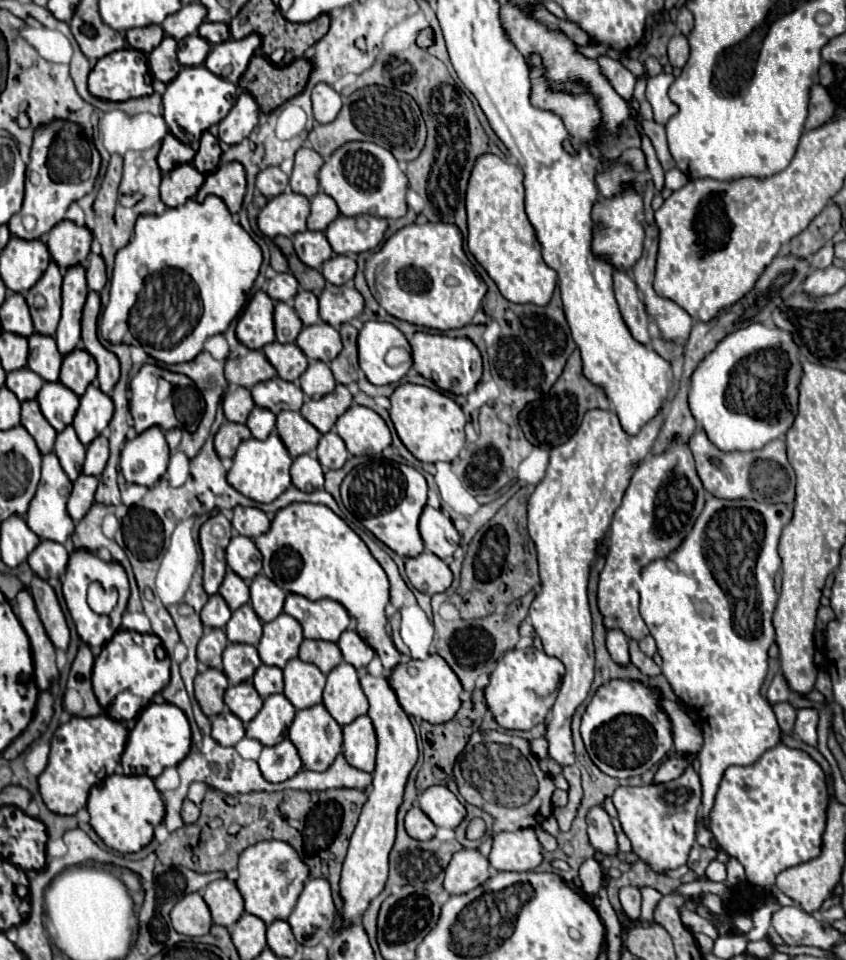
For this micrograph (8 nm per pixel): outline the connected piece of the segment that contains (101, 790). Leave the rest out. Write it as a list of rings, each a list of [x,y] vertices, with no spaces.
[[[108,775],[100,785],[94,785],[86,805],[90,825],[96,835],[118,853],[138,853],[154,839],[154,829],[164,821],[166,807],[160,791],[150,777]]]

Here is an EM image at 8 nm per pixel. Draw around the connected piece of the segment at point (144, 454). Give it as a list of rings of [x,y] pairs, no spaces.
[[[148,429],[126,441],[120,471],[128,483],[154,487],[166,473],[170,459],[168,443],[160,429]]]

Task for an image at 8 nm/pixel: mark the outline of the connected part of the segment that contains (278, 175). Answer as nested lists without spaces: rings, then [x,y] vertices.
[[[266,167],[264,171],[258,173],[256,187],[266,199],[272,199],[288,187],[288,177],[282,173],[280,167]]]

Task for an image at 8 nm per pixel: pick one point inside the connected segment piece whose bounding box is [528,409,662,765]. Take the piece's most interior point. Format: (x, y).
(568, 518)

